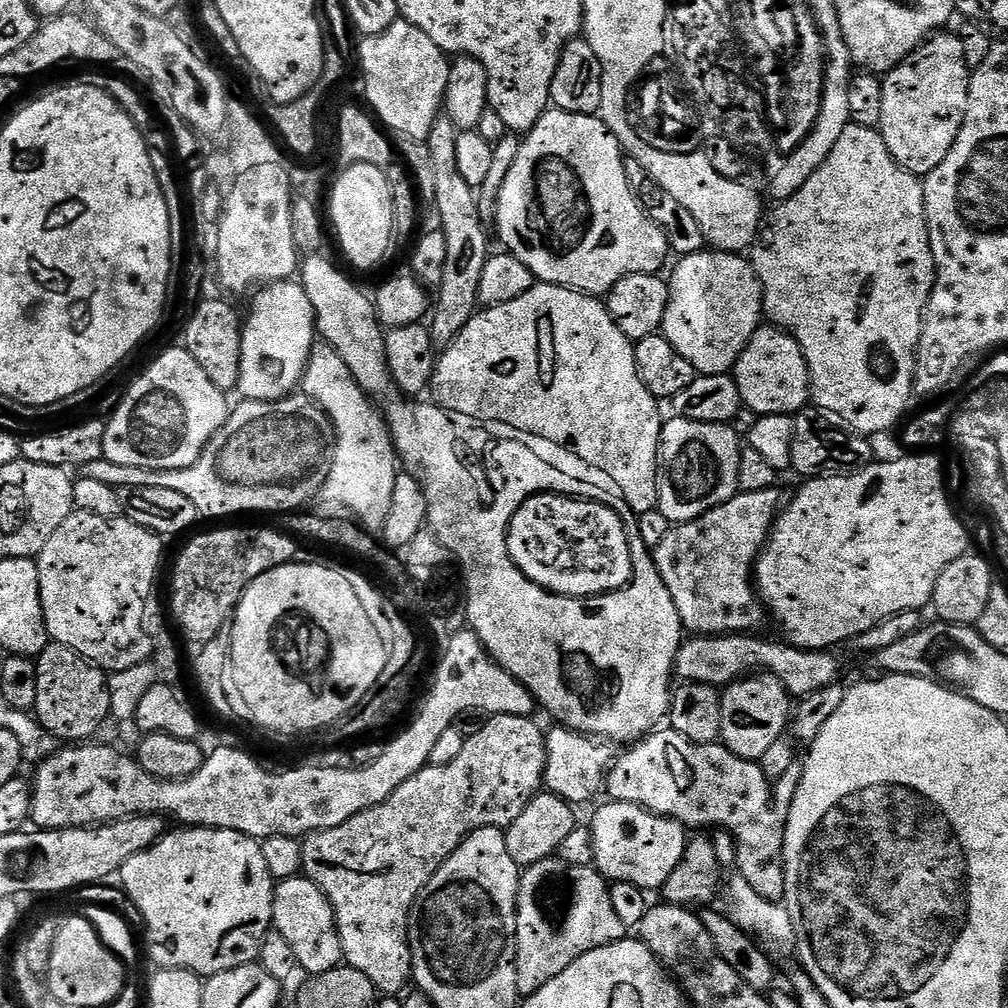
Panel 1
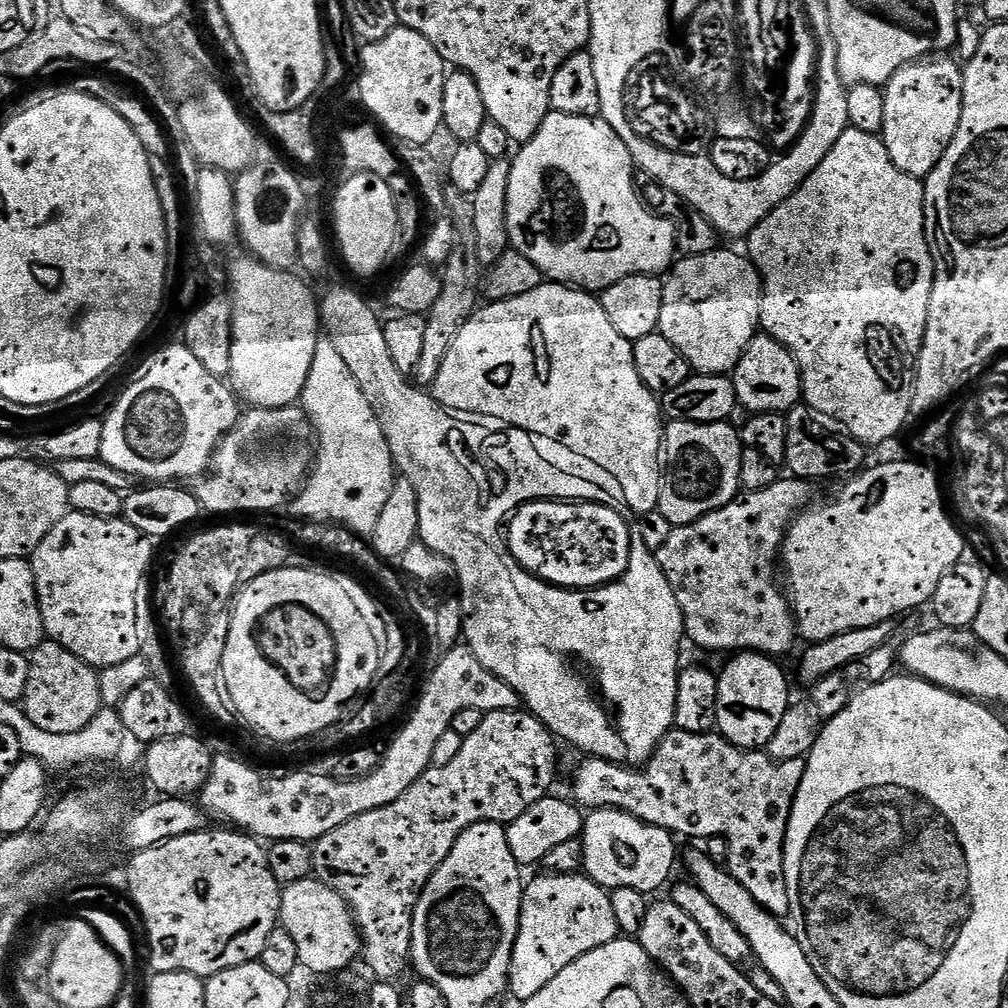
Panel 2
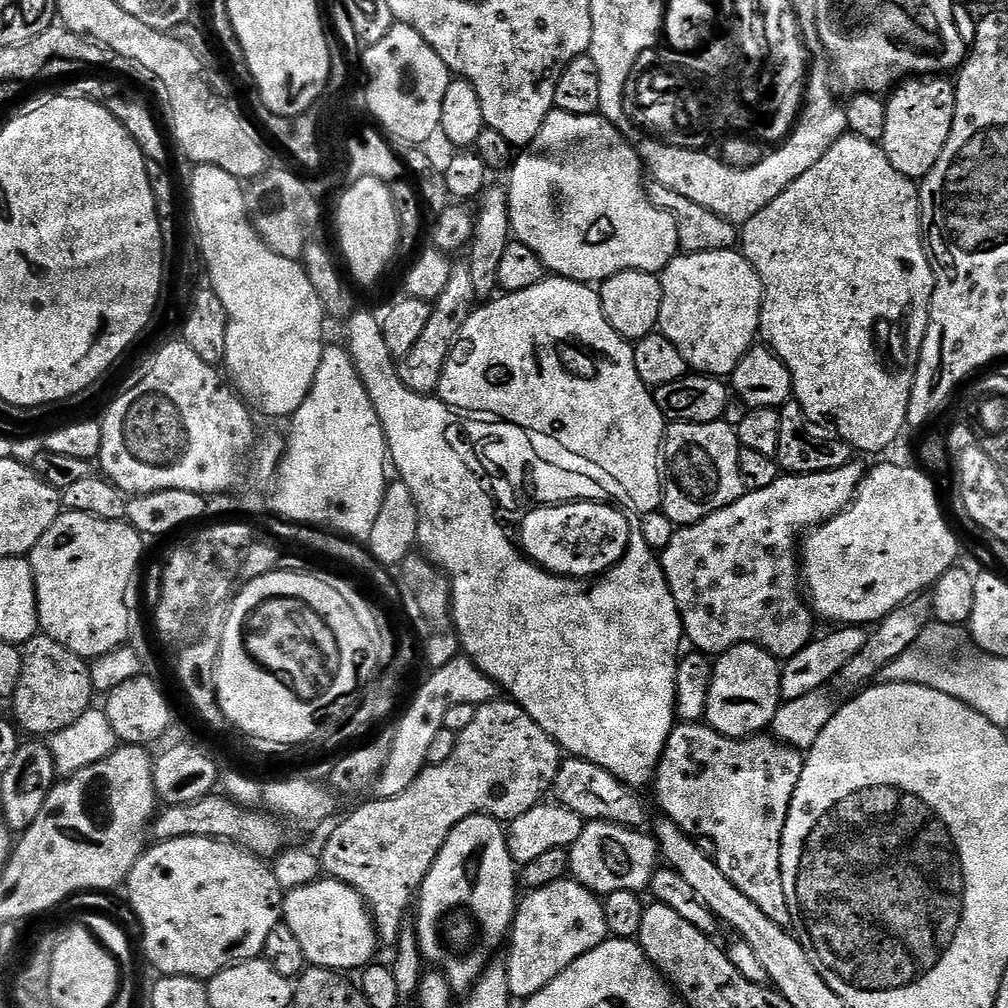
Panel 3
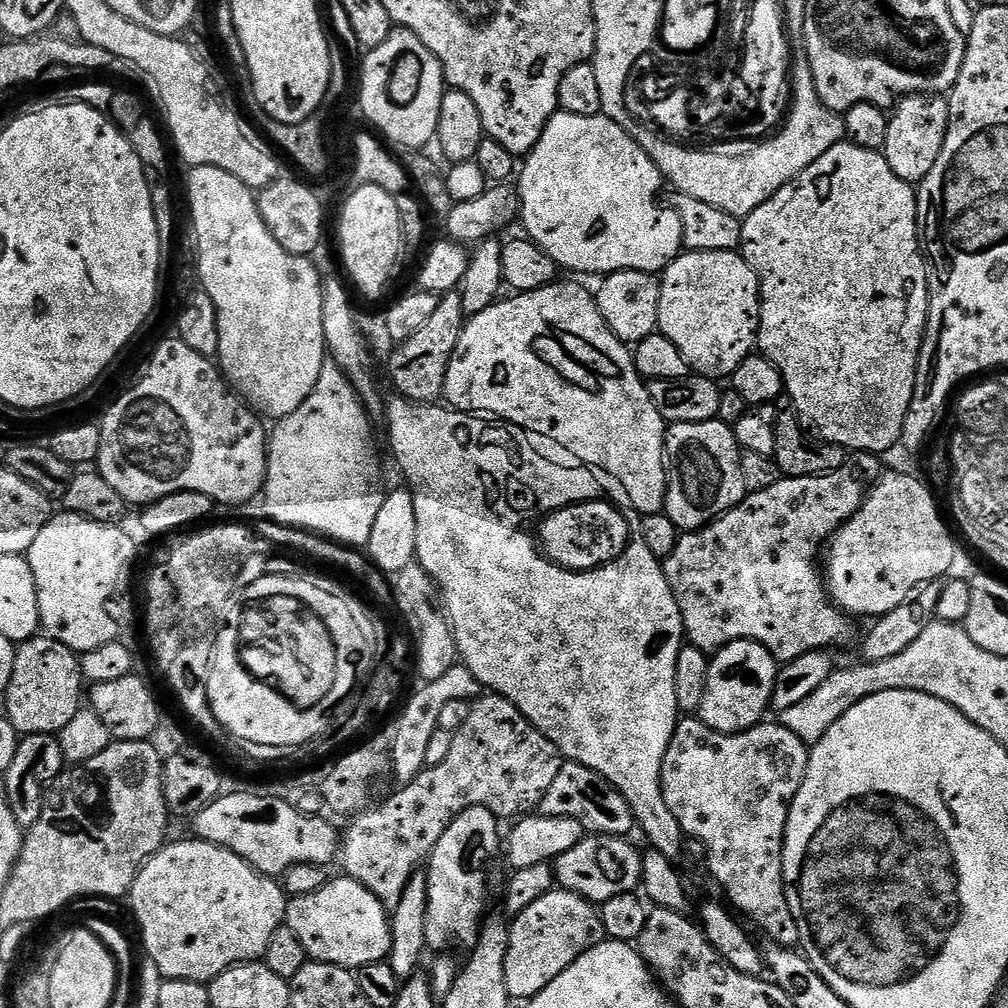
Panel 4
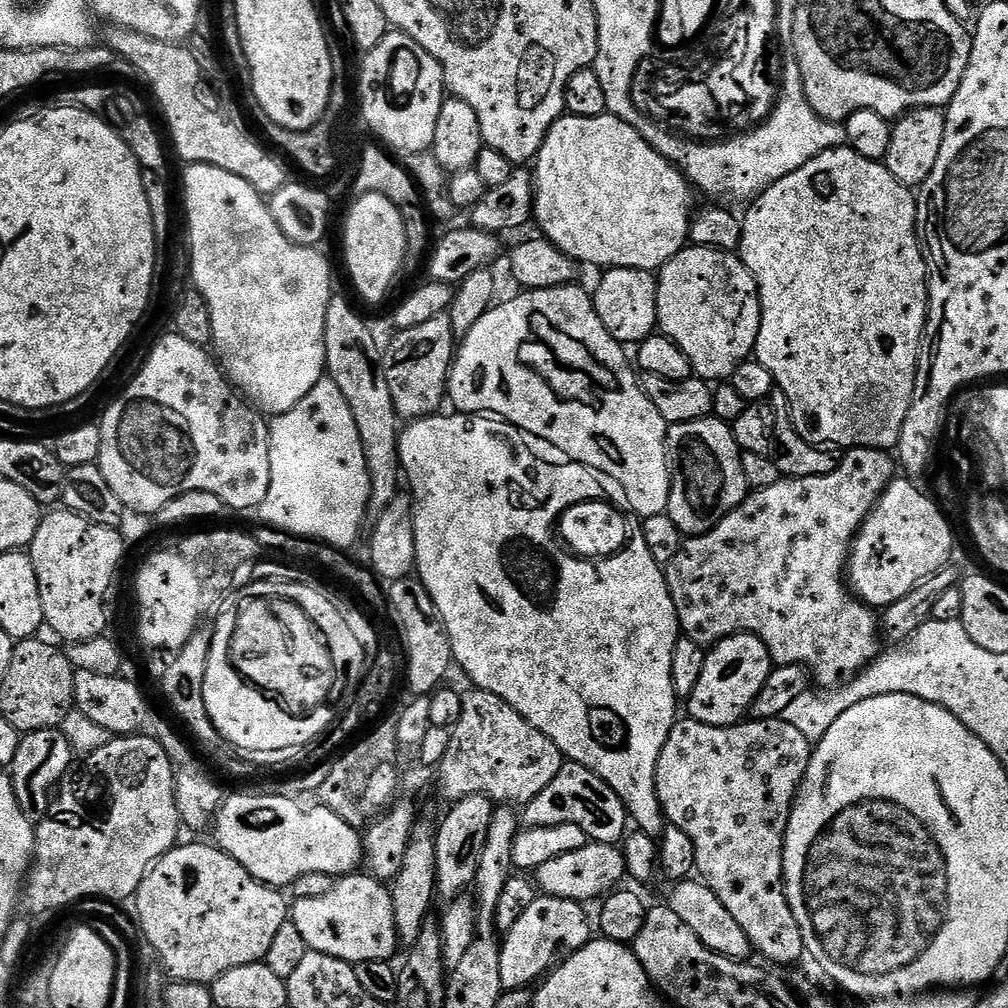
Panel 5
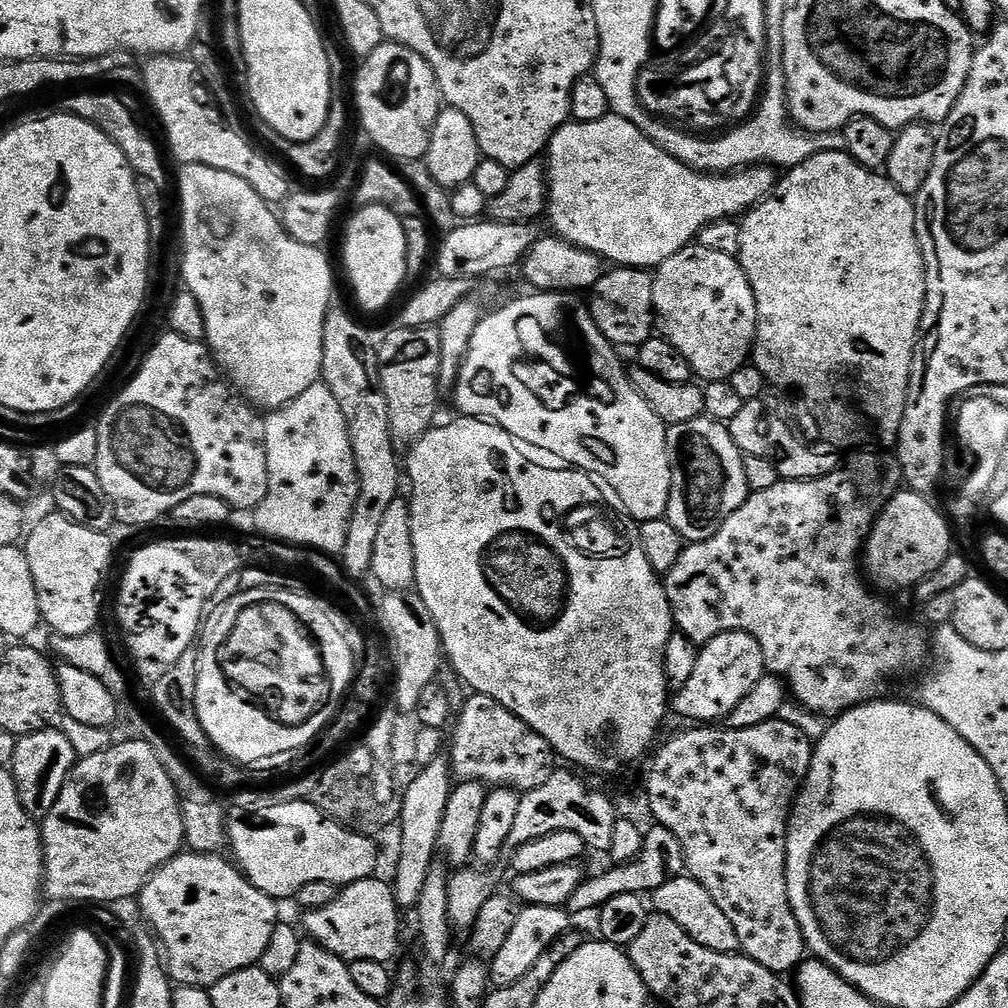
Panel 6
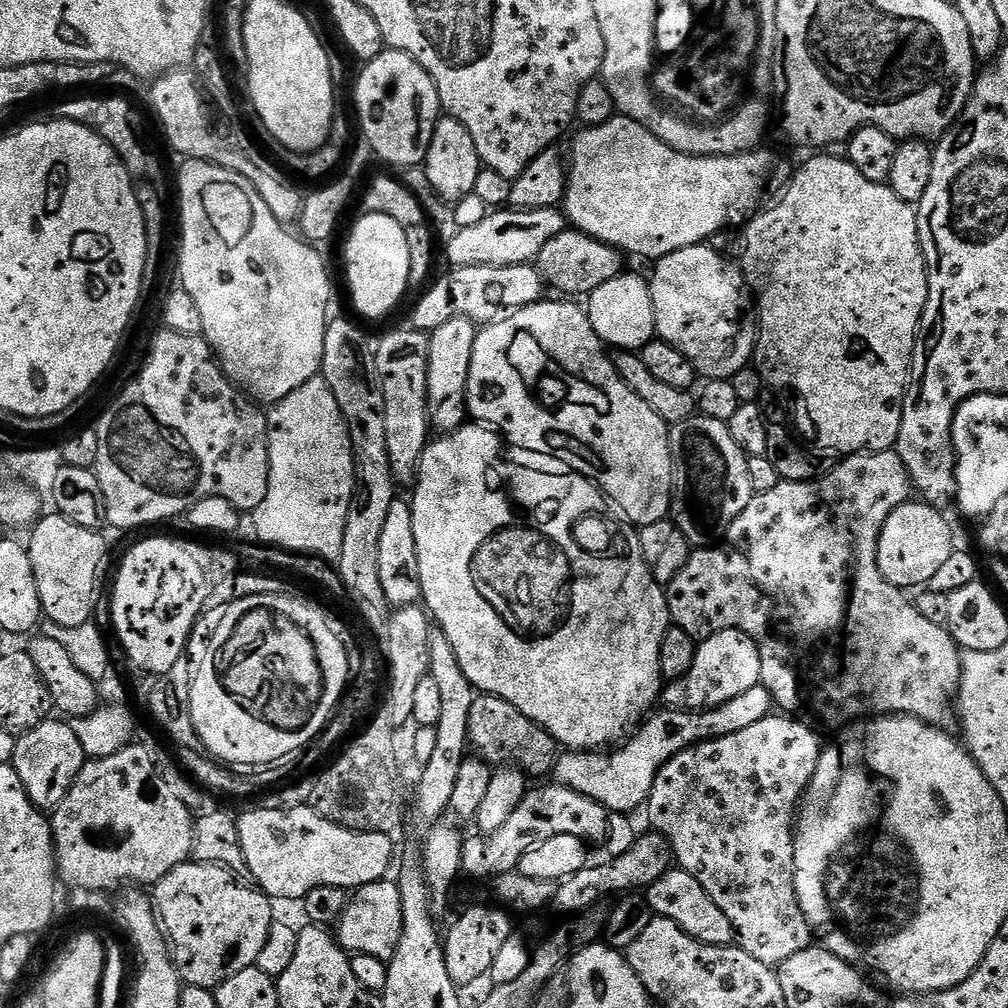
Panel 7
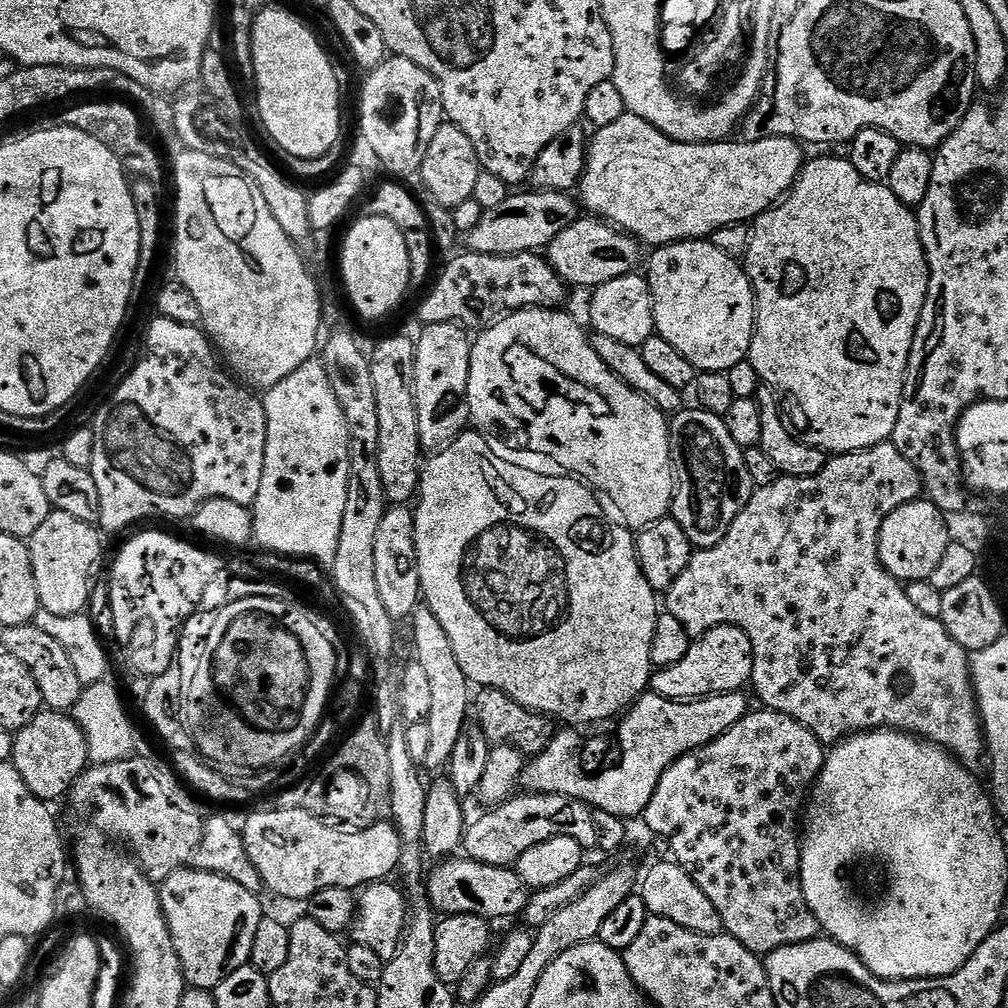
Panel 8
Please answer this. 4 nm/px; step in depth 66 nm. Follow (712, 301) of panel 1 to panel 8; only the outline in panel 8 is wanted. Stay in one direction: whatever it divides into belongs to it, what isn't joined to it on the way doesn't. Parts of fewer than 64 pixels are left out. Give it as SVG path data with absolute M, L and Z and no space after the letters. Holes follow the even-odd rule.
M708 238L703 240L679 240L676 244L665 244L657 247L653 252L656 253L653 254L652 261L648 264L646 279L652 291L652 301L654 302L656 335L662 337L666 342L670 342L670 346L674 346L674 350L678 350L678 354L682 354L682 358L688 359L695 366L697 373L700 374L705 372L723 372L726 374L734 366L745 363L752 345L752 336L756 333L756 295L752 289L752 279L745 272L743 263L737 257L726 254L721 248L714 246L711 239Z

